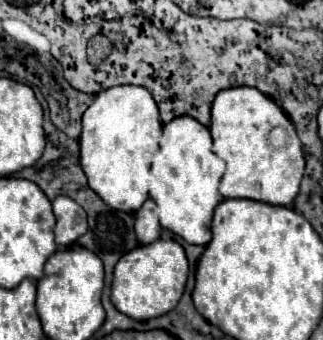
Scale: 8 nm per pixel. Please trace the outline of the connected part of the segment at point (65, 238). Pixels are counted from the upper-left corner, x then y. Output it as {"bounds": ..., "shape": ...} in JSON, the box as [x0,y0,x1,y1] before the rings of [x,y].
{"bounds":[53,194,87,246],"shape":[[[61,194],[53,200],[53,212],[57,216],[57,224],[53,228],[57,246],[73,246],[77,238],[87,232],[85,210],[75,200]]]}

